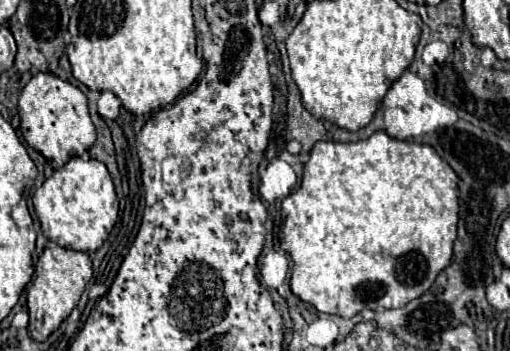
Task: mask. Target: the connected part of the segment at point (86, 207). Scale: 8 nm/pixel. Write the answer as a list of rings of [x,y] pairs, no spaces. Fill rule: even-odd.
[[[73,157],[33,193],[35,215],[41,221],[43,235],[65,249],[83,253],[97,251],[107,239],[119,215],[119,200],[107,167],[97,159]]]

